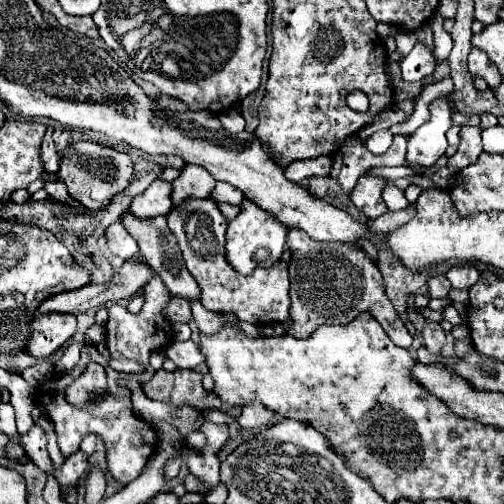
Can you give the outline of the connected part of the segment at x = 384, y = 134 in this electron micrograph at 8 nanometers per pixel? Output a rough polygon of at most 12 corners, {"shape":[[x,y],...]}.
{"shape":[[388,129],[376,131],[366,140],[374,154],[383,154],[392,144]]}

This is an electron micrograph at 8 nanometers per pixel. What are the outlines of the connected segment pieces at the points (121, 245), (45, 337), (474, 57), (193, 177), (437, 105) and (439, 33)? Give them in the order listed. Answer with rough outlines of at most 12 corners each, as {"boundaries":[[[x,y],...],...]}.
{"boundaries":[[[120,221],[106,229],[108,247],[124,261],[140,253]],[[38,315],[26,351],[46,359],[76,333],[76,317]],[[480,49],[468,55],[472,75],[486,77],[490,89],[502,81],[500,71]],[[186,165],[172,181],[174,205],[208,197],[216,181],[206,169]],[[448,95],[408,137],[408,161],[432,167],[448,147]],[[438,13],[430,21],[434,31],[434,57],[448,59],[452,37],[442,29]]]}

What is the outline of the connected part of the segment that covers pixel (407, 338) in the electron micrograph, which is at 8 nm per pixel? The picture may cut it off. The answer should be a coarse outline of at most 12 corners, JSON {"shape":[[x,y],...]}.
{"shape":[[288,231],[288,333],[346,325],[368,311],[398,345],[412,335],[386,299],[376,263],[326,243]]}

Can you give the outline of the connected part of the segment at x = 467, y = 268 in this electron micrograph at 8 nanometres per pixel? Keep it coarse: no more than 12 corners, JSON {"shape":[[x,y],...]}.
{"shape":[[474,265],[450,267],[446,277],[456,289],[470,289],[480,279]]}

